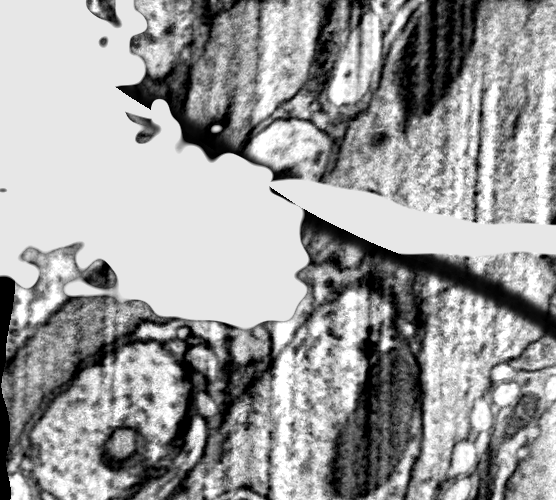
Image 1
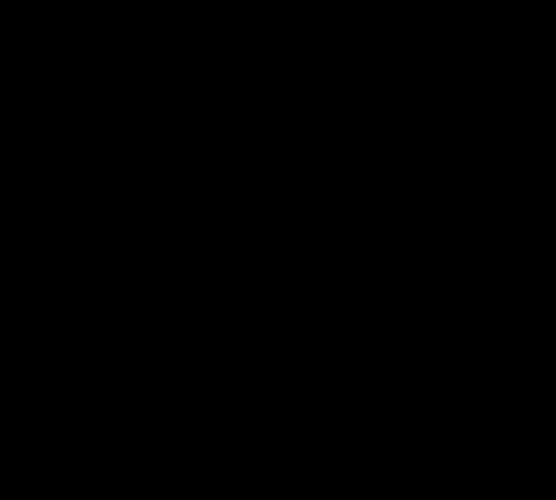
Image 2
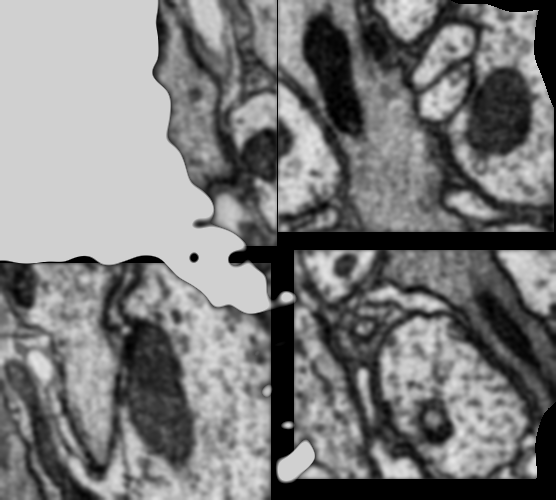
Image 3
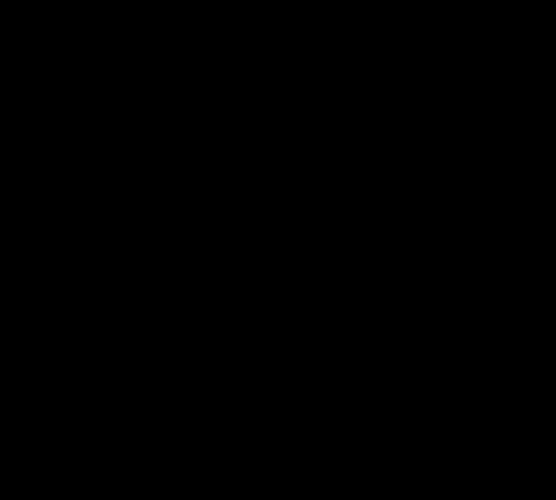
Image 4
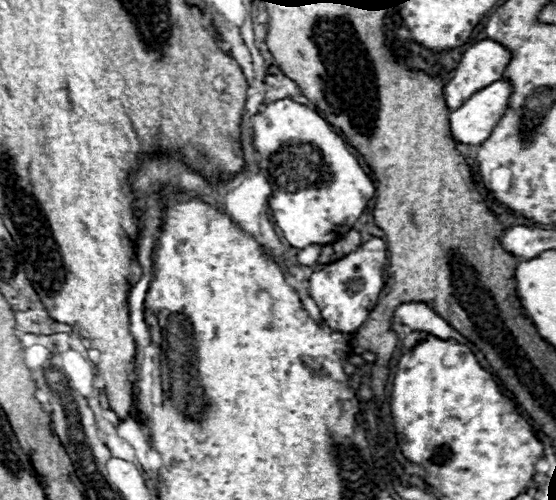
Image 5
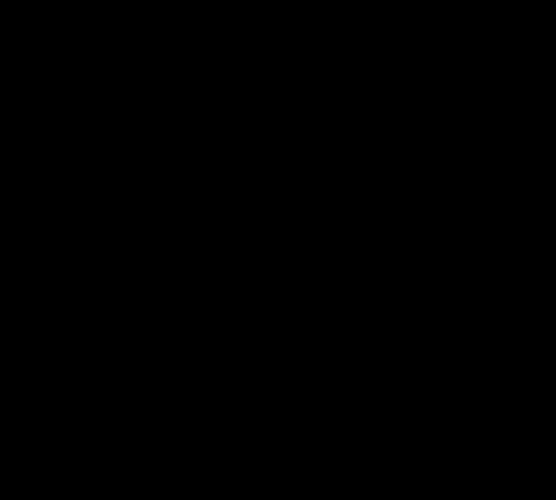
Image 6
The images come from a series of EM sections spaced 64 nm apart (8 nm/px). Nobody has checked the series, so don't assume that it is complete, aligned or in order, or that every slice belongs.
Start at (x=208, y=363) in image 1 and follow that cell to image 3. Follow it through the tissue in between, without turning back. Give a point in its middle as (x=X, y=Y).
(x=367, y=327)

